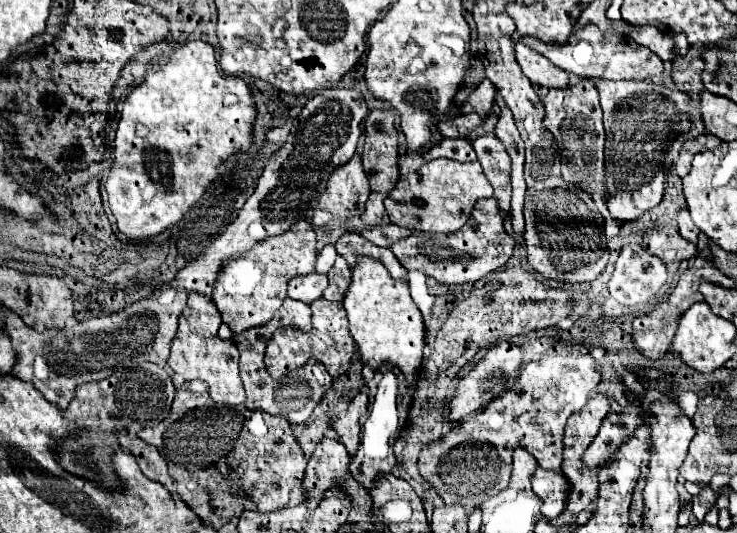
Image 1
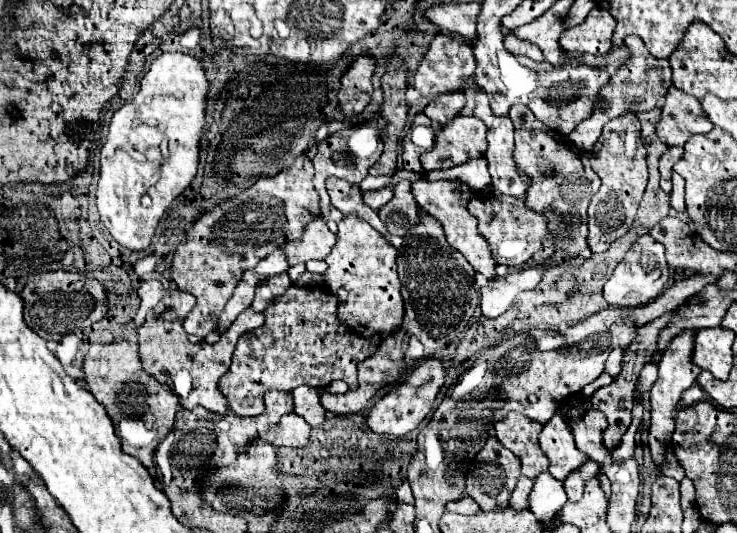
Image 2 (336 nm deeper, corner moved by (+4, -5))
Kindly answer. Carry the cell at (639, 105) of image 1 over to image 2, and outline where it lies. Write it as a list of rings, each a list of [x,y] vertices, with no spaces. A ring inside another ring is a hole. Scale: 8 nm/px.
[[[625,114],[609,120],[603,126],[603,132],[597,144],[587,152],[591,168],[601,178],[599,192],[591,198],[587,220],[589,220],[589,236],[587,244],[593,254],[607,252],[611,242],[621,238],[633,224],[641,196],[647,186],[647,164],[645,164],[645,146],[639,138],[641,126],[635,114]]]

